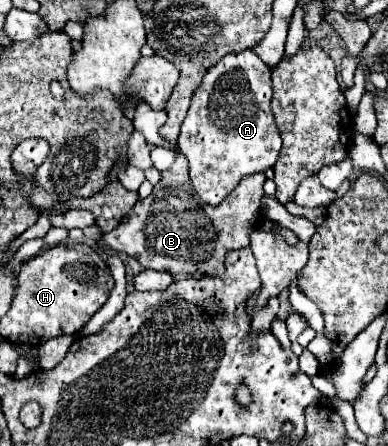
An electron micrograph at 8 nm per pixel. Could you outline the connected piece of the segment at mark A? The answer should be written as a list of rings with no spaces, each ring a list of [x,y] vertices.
[[[253,50],[233,52],[221,58],[207,70],[201,86],[193,92],[177,148],[189,160],[189,176],[197,196],[209,206],[221,204],[243,176],[265,172],[277,162],[281,134],[269,104],[271,68]]]

